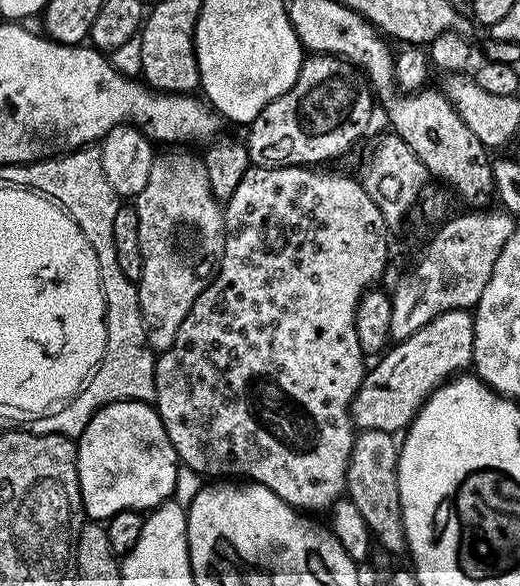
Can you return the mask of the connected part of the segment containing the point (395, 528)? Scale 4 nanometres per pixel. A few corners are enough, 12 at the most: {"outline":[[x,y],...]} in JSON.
{"outline":[[358,430],[345,495],[376,546],[406,550],[394,432]]}

